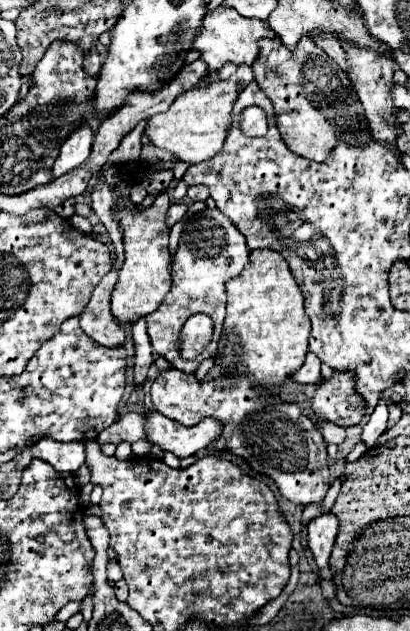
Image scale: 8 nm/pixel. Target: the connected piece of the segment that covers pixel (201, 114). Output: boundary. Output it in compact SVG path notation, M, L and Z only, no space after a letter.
M241 65L227 81L215 81L209 87L195 87L193 91L185 91L185 95L179 95L173 101L167 113L157 113L155 117L147 119L145 135L155 147L177 155L177 159L181 161L199 163L199 161L215 157L221 151L227 129L231 125L229 113L233 109L233 103L237 95L251 81L253 81L251 67Z

